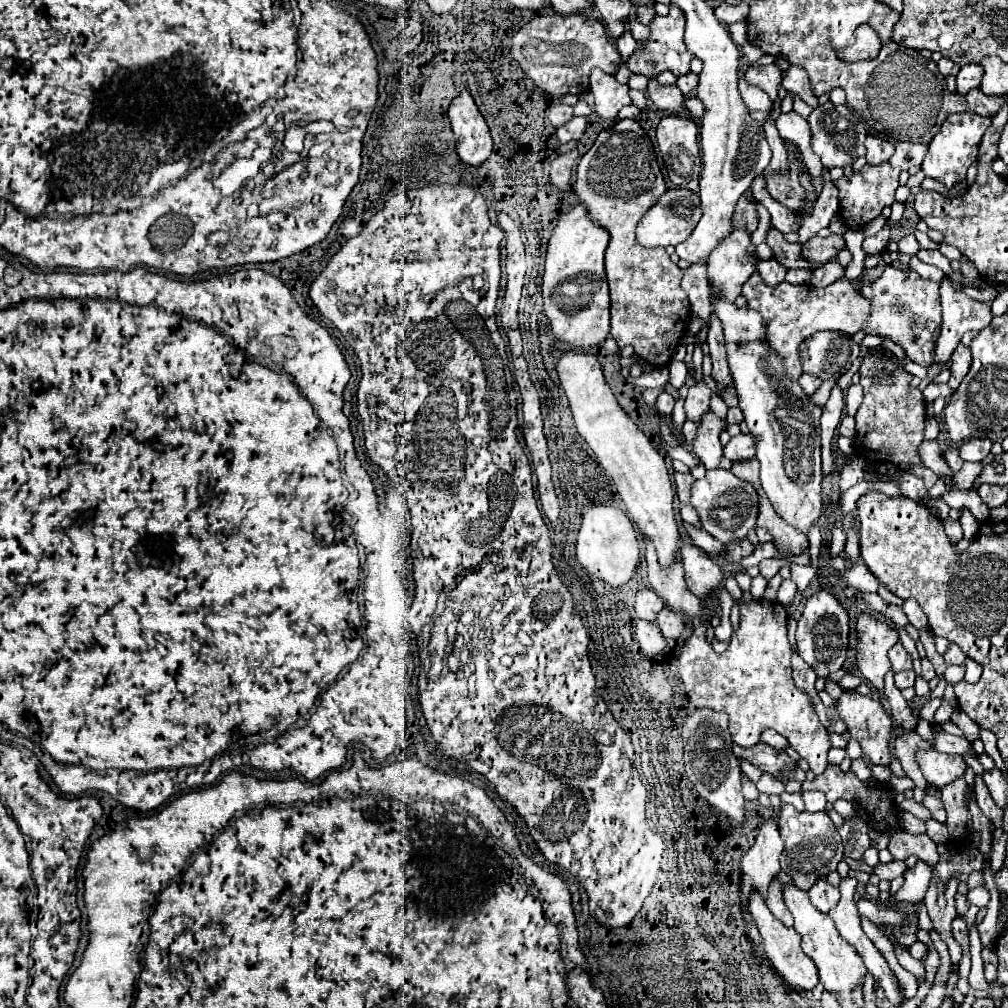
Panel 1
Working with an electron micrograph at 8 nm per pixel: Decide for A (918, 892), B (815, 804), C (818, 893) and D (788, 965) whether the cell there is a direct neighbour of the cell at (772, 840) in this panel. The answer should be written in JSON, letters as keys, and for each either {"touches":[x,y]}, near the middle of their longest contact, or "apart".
{"A":"apart","B":"apart","C":"apart","D":{"touches":[754,891]}}

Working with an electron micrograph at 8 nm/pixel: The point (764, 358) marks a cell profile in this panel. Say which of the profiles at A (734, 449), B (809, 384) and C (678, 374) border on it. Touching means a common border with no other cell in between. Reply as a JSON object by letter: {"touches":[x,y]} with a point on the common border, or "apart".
{"A":{"touches":[754,442]},"B":{"touches":[802,388]},"C":"apart"}

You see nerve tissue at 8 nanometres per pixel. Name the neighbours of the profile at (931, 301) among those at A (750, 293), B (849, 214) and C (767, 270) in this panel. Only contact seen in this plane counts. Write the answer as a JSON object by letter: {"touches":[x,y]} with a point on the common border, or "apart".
{"A":{"touches":[868,308]},"B":"apart","C":"apart"}

